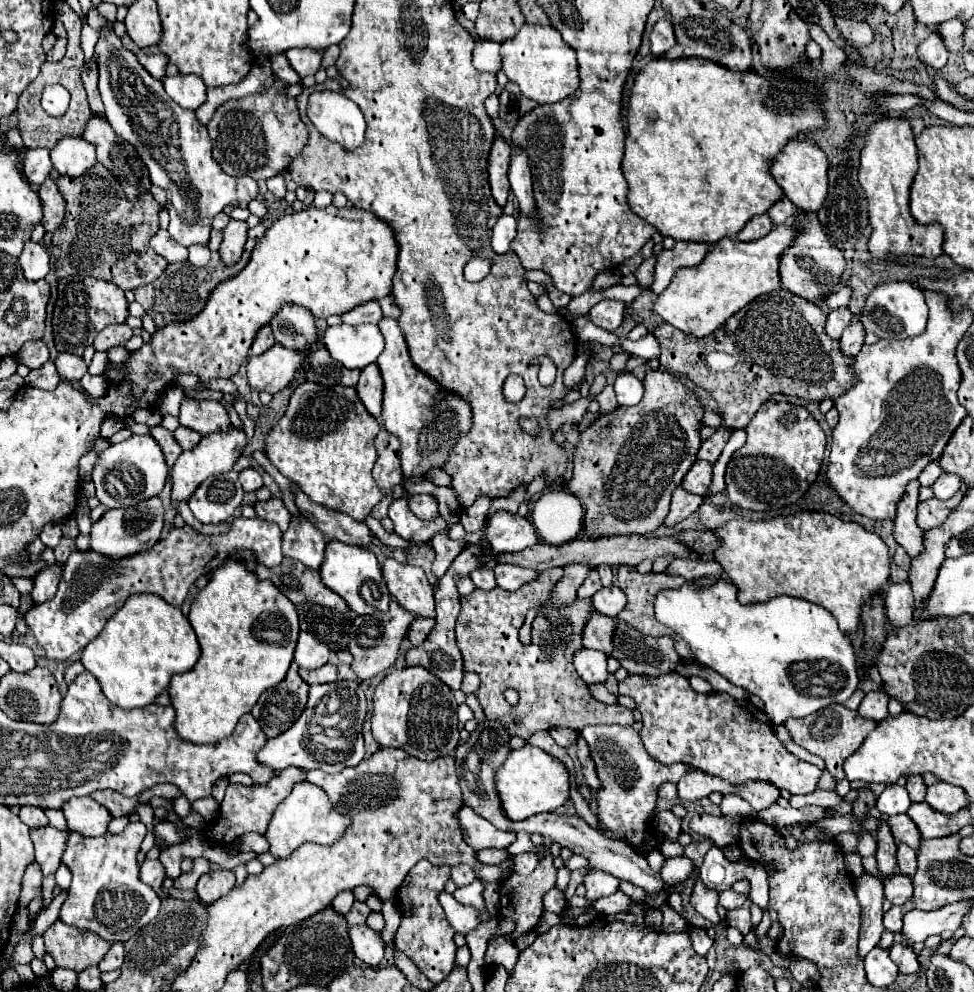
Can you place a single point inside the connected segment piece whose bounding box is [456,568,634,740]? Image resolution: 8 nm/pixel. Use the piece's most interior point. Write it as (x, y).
(551, 694)

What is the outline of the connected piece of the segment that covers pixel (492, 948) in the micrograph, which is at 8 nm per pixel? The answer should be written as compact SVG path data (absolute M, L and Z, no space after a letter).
M494 936L488 942L484 962L486 962L486 966L502 964L504 968L508 968L508 972L512 972L514 964L518 962L518 948L512 942L508 942L504 936Z

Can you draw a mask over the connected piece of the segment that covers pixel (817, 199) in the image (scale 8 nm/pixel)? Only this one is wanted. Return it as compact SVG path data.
M790 140L784 150L776 156L770 174L784 190L786 198L802 212L818 212L828 194L828 158L810 140Z

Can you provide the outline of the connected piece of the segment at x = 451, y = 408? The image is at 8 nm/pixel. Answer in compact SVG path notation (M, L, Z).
M382 318L378 326L386 340L386 348L376 360L384 378L384 404L380 420L386 432L400 440L404 478L426 480L432 468L442 468L442 464L446 464L450 458L450 448L454 448L454 440L472 428L470 404L462 400L462 396L456 396L456 392L446 392L446 388L442 388L436 380L414 368L396 320Z

